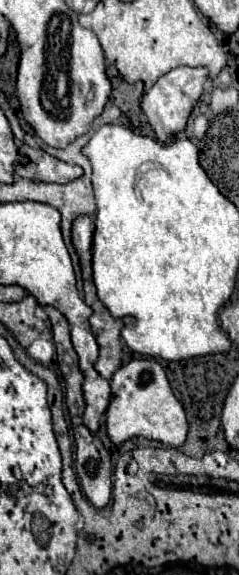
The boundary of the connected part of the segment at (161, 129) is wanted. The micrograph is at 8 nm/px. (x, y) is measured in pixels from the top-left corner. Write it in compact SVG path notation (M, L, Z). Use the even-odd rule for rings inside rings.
M180 66L180 68L174 68L170 70L168 74L164 74L162 78L156 80L156 84L144 92L144 98L142 98L142 110L150 122L150 126L154 128L158 140L168 140L172 134L176 132L182 132L188 118L190 118L190 112L194 108L194 104L198 102L202 90L204 90L204 82L208 78L208 70L206 68L188 68L188 66Z

